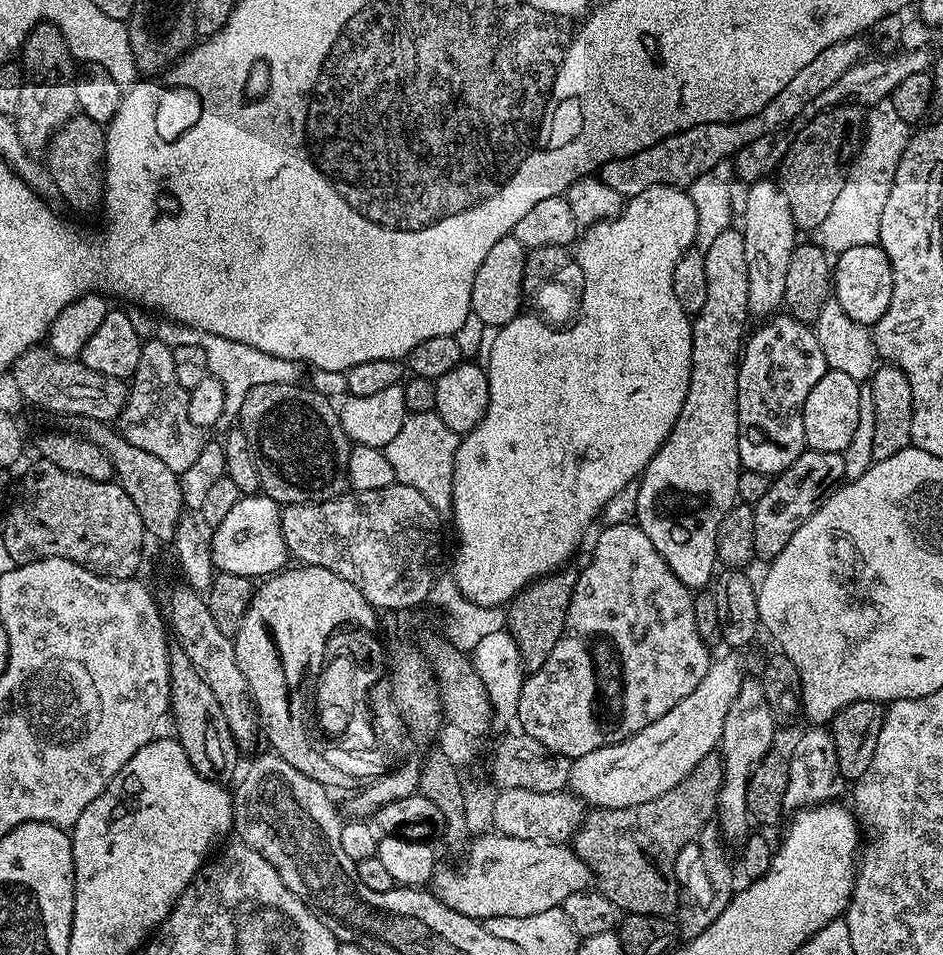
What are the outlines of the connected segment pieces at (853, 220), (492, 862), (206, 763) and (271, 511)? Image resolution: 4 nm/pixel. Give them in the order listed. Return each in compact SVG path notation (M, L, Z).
M889 98L871 105L867 109L864 122L864 138L855 160L848 166L848 177L842 182L842 190L830 214L814 229L815 243L829 254L839 254L854 246L870 246L880 243L880 223L898 162L906 150L909 140L914 135L913 129L902 122L894 102Z
M491 835L477 840L475 837L467 845L461 868L440 866L432 875L431 891L450 910L458 910L458 914L481 922L499 916L542 914L542 910L561 907L570 894L583 892L593 883L586 862L568 844L526 842L522 838Z
M178 646L168 649L170 662L170 720L176 723L175 739L180 741L182 750L190 758L195 768L207 776L209 780L219 781L220 776L228 776L236 768L236 752L238 745L232 737L230 726L226 722L226 714L222 714L222 702L214 698L214 690L206 686L206 678L194 670L194 662L186 658L186 654Z
M263 494L241 495L237 505L213 527L211 558L215 571L251 580L260 580L283 571L289 563L290 553L282 538L281 511L282 506L276 500Z

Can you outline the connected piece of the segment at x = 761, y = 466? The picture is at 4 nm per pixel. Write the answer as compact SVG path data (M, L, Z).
M773 314L757 324L760 325L751 329L740 353L738 458L743 471L775 478L782 470L786 470L786 466L790 466L790 462L794 462L794 458L798 458L806 450L802 430L802 406L806 406L806 394L814 390L818 378L822 378L822 374L826 374L829 367L822 355L822 346L818 346L815 331L801 320L787 314Z

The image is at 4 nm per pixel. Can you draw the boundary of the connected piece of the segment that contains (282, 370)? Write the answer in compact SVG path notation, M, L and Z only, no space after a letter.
M166 318L162 322L158 328L158 338L172 349L178 346L201 346L202 350L206 350L209 375L218 378L223 384L223 389L226 390L223 412L227 421L235 421L239 417L246 395L255 386L299 383L307 373L307 365L301 363L300 360L278 358L276 355L266 354L264 351L246 346L245 343L210 334L209 331L200 331L175 320Z

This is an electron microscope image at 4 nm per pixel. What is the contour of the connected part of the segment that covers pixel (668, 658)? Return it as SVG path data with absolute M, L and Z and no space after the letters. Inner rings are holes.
M635 523L609 524L604 530L605 532L596 540L596 549L593 550L588 565L584 569L582 567L579 569L564 629L554 650L550 650L546 662L542 662L540 669L525 679L522 694L518 698L516 720L518 725L520 724L519 731L523 735L534 738L534 742L542 742L542 746L546 746L546 750L550 750L556 756L575 758L582 754L590 754L590 750L598 750L611 744L621 744L626 738L638 734L638 730L650 726L650 722L658 722L658 718L662 718L666 710L670 710L678 701L686 698L686 694L694 694L694 690L708 673L710 648L702 642L698 634L698 626L694 623L693 593L673 574L670 566L666 566L658 550L654 550L654 544L650 542L650 538L646 538L646 534Z

